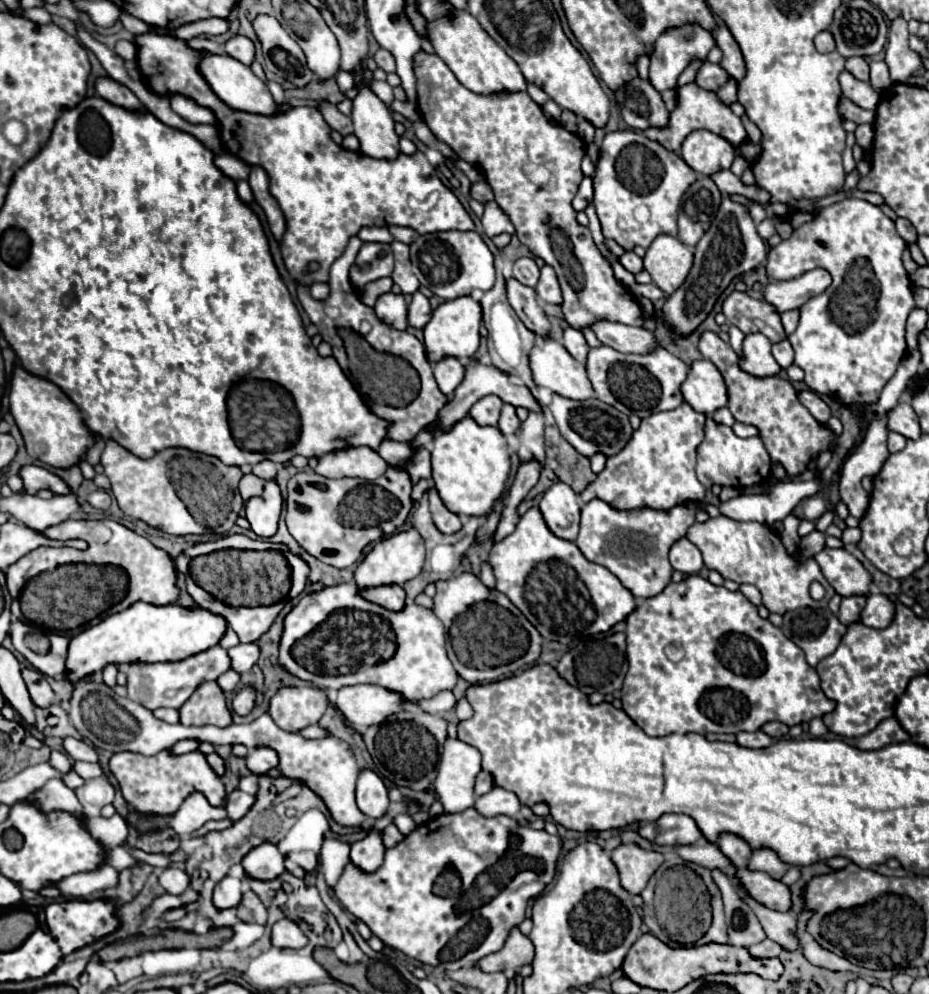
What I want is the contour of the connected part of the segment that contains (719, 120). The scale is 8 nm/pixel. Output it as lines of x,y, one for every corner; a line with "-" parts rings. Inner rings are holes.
686,84
686,86
682,86
682,88
678,88
676,94
678,94
678,98
676,98
676,108
674,108
674,112
670,114
668,124
662,126
660,130
656,130
656,136
654,136
656,142
660,142
664,148
668,148
668,150
672,150
672,152
678,152
682,140
684,140
692,130
704,128
704,130
710,130
710,132
714,132
714,134
726,138
726,140
734,146
736,154
740,154
740,146
746,142
748,134
746,134
746,130
744,130
740,118
738,118
726,104
722,104
714,92
708,92
708,90
700,88
698,84

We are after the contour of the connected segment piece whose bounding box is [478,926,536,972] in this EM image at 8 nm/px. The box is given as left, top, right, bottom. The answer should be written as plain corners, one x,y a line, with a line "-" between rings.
514,926
504,942
504,946
498,952
492,952
484,956
478,962
478,968
484,972
502,972
502,970
520,970
524,964
530,964
534,958
534,946
528,936
520,932
518,926

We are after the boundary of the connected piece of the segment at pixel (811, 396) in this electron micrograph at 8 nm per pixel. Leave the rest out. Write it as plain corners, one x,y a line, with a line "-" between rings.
810,390
798,392
798,398
800,398
800,402
810,410
810,414
816,418
816,422
826,424
826,420
830,418
830,408
826,406
826,402
822,402
822,400
820,400
814,392
810,392

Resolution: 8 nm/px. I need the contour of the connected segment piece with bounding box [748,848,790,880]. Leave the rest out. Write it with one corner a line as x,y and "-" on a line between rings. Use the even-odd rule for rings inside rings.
768,848
752,850
752,858
748,860
748,870
762,870
778,880
788,872
788,868
790,866
786,862
780,862
778,854
774,850
768,850

